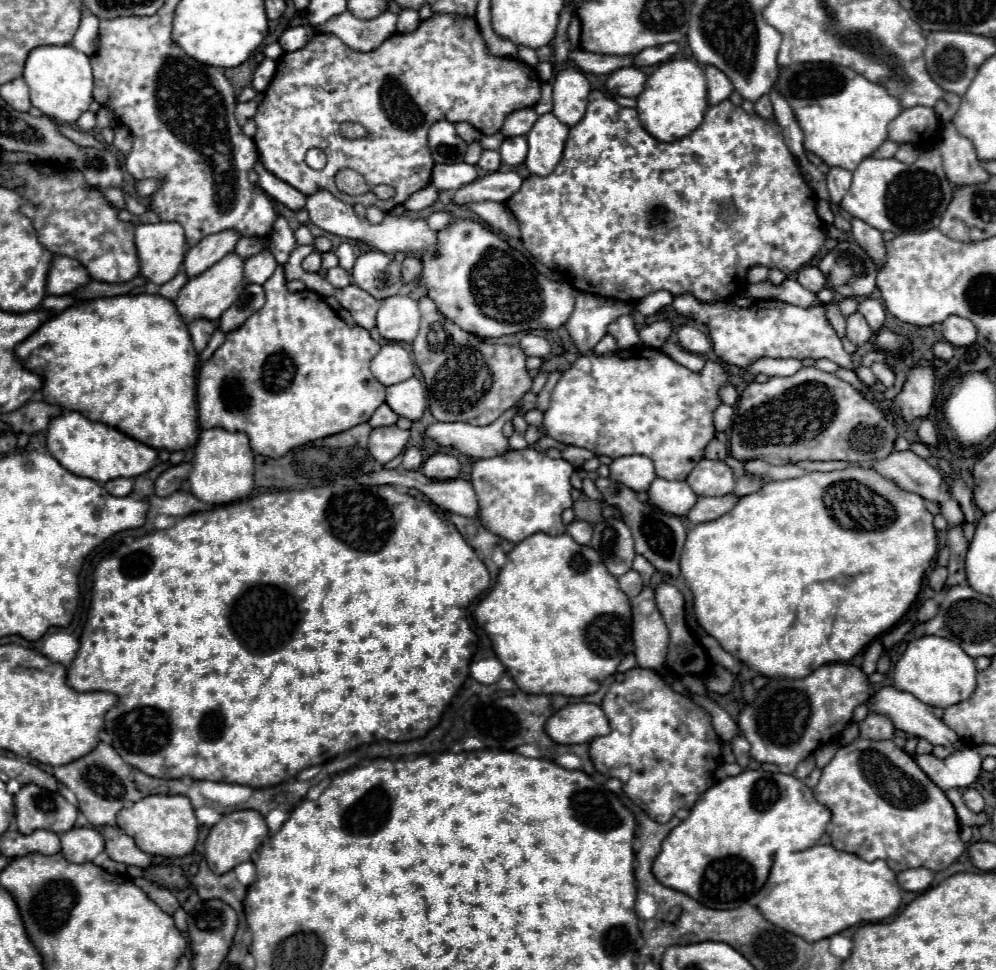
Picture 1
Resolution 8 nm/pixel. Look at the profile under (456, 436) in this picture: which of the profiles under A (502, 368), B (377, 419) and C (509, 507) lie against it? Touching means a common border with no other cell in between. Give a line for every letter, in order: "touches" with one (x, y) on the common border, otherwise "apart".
A: touches (488, 423)
B: apart
C: touches (493, 456)

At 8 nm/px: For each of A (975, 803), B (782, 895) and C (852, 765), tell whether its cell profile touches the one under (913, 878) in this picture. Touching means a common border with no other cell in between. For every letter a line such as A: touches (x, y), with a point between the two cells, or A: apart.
A: apart
B: touches (898, 883)
C: touches (917, 867)

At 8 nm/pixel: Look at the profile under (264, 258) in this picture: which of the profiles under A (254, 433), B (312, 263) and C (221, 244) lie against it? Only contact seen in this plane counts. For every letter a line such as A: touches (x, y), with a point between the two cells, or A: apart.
A: touches (270, 277)
B: apart
C: apart

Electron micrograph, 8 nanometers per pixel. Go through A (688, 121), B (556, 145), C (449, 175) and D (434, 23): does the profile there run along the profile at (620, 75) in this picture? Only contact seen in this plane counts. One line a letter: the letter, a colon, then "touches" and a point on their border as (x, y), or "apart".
A: touches (643, 86)
B: apart
C: apart
D: apart

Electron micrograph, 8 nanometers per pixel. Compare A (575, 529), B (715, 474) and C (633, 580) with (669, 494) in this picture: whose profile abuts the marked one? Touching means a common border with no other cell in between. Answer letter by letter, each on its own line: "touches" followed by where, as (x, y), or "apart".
A: apart
B: touches (691, 488)
C: apart

